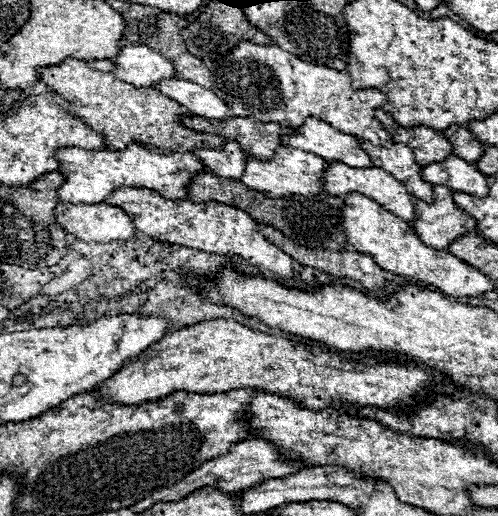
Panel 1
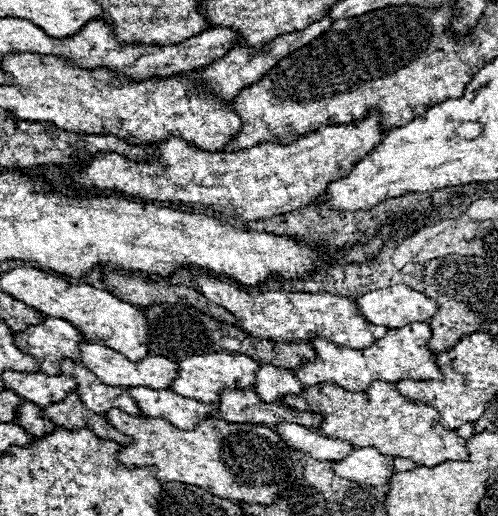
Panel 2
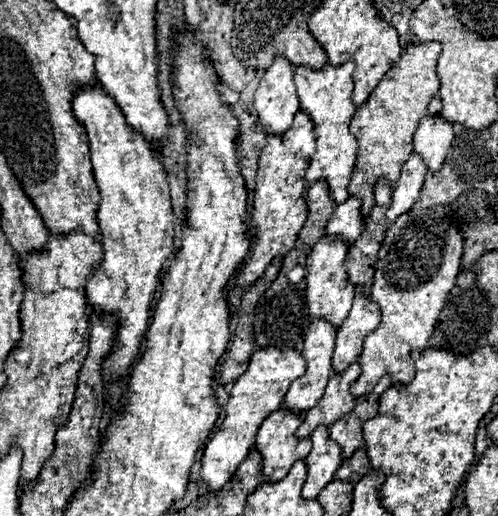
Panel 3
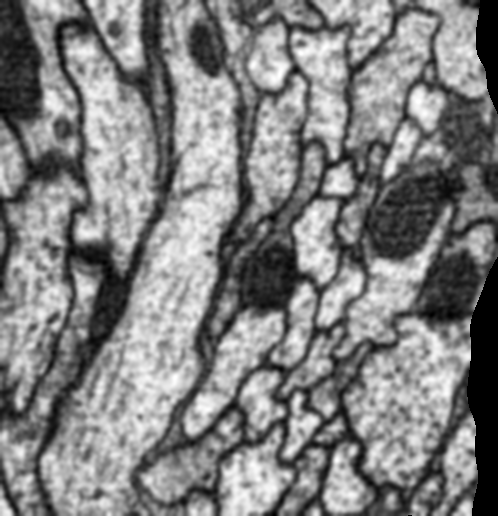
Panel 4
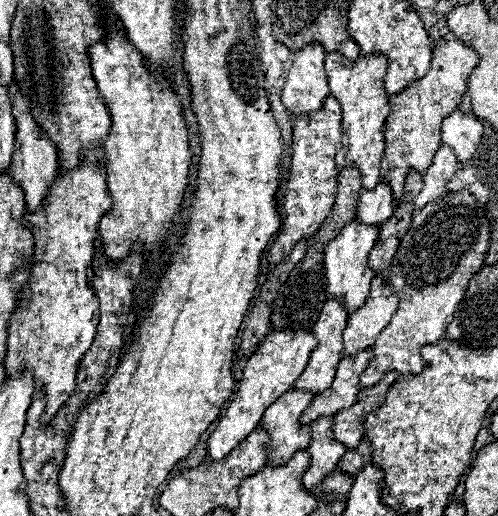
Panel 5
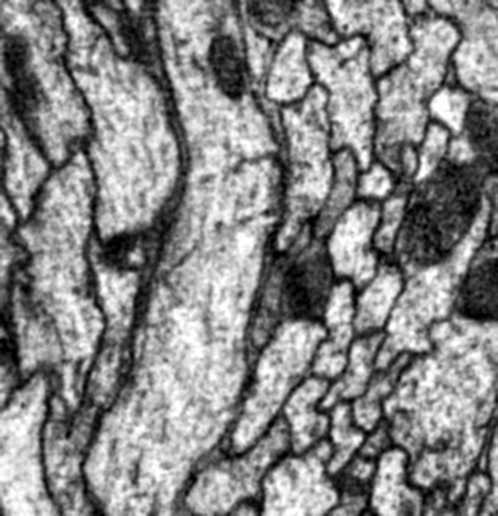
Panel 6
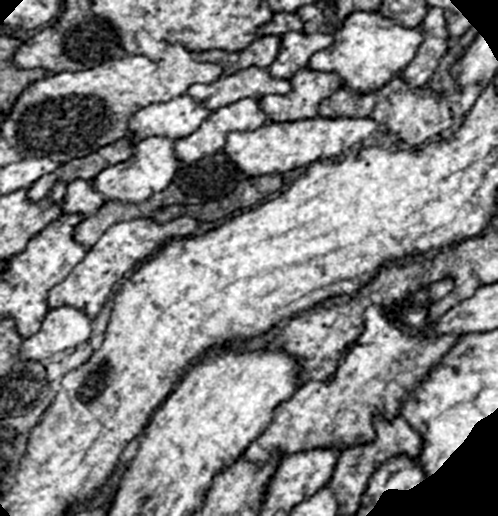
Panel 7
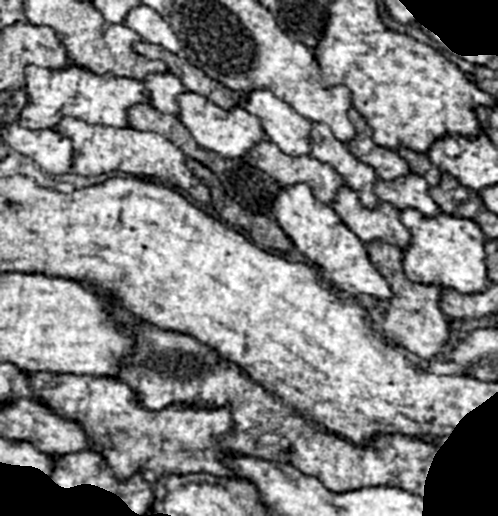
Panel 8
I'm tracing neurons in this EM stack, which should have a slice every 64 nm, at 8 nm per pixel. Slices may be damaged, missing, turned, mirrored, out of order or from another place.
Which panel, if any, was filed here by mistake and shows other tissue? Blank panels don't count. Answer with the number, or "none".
none

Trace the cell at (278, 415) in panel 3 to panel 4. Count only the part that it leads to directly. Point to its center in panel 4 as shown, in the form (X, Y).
(257, 399)

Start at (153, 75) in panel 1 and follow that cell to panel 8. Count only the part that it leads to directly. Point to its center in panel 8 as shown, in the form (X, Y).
(114, 0)

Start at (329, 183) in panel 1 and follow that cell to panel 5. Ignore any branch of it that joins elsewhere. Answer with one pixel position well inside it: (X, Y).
(320, 373)

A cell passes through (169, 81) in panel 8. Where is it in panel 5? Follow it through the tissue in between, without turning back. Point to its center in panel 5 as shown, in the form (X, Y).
(375, 208)

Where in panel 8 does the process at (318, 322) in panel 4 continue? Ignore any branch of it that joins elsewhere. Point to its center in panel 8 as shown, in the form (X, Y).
(293, 133)

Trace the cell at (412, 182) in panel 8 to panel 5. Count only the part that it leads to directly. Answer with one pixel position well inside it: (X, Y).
(326, 453)

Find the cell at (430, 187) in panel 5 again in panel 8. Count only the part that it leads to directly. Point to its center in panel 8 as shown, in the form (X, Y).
(144, 19)

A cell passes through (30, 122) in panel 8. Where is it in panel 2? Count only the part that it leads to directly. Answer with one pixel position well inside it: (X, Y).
(403, 354)

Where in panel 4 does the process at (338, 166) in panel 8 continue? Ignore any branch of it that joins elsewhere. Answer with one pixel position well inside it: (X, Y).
(319, 363)

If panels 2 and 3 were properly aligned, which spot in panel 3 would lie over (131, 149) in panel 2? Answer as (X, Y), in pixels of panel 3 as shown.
(91, 351)

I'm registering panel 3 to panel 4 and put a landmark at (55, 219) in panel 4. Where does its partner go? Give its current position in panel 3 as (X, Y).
(69, 263)

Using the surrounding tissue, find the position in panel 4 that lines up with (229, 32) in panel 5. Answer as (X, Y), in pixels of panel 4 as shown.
(192, 4)

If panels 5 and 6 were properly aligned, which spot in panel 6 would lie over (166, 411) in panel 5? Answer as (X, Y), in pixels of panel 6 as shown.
(181, 418)

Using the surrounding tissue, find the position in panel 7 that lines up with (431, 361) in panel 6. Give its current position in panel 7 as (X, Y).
(188, 34)

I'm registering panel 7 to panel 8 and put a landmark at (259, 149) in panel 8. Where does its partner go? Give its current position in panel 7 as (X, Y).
(172, 154)

